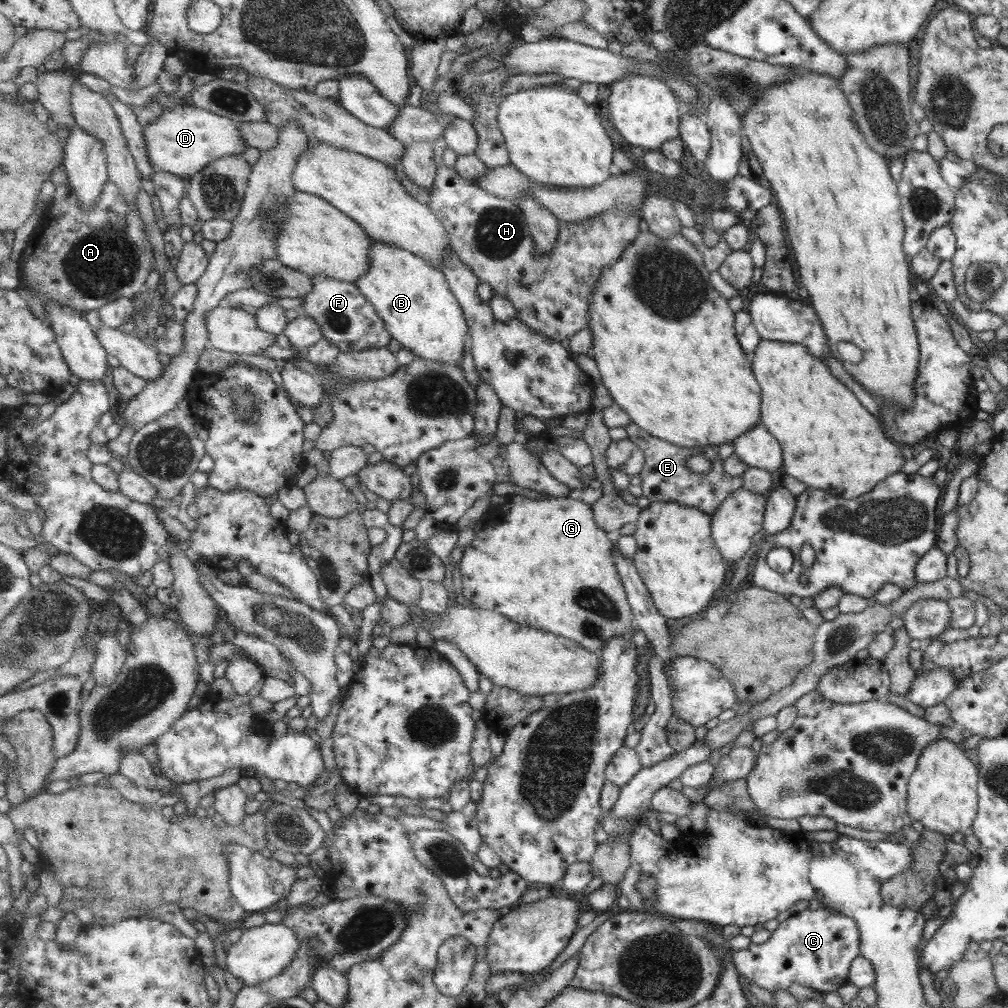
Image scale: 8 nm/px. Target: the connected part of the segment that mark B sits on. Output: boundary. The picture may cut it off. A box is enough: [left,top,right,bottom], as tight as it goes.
[357,239,471,365]

